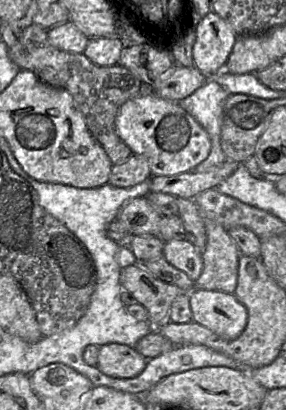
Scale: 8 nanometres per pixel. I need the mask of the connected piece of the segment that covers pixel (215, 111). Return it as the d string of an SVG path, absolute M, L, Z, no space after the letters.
M209 78L192 95L178 102L205 129L211 140L209 156L193 171L207 172L227 160L221 147L221 127L224 104L229 95L214 78Z

